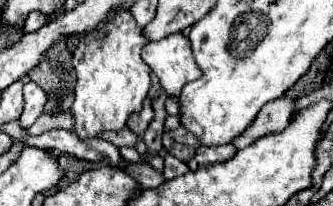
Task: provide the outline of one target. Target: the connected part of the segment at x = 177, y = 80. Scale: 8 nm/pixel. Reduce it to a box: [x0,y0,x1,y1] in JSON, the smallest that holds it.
[143,32,201,98]

